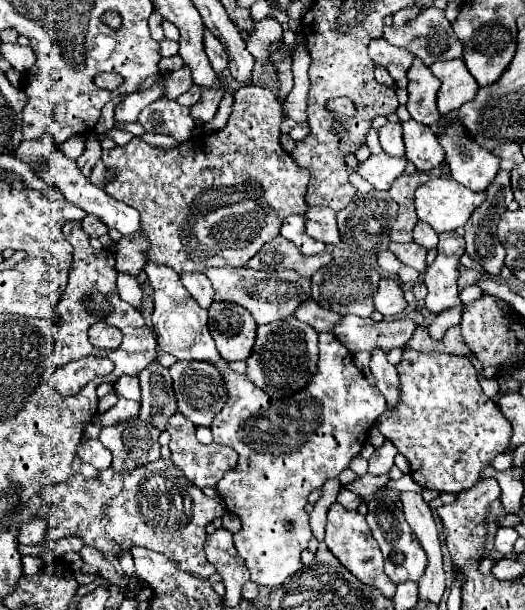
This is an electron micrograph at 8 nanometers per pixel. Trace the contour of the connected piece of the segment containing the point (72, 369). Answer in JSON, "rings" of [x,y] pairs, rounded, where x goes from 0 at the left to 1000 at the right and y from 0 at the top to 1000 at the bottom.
{"rings":[[[154,585],[147,592],[124,595],[105,605],[97,615],[97,631],[116,644],[116,648],[143,648],[150,644],[173,621],[196,618],[215,608],[215,592],[204,585]]]}

